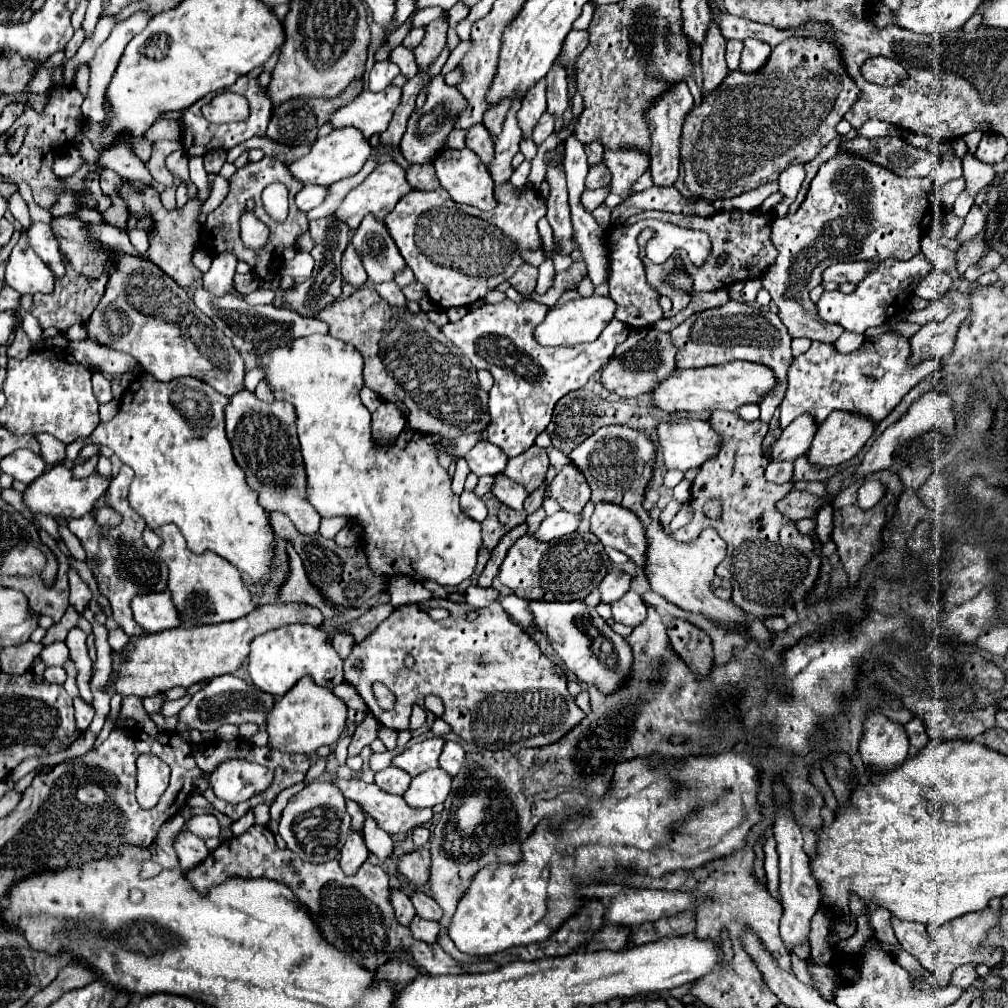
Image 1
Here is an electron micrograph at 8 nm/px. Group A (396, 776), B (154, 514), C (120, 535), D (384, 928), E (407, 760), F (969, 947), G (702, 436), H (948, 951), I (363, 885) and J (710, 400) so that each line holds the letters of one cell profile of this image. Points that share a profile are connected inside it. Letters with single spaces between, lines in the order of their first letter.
A
B
C
D I
E
F H
G
J

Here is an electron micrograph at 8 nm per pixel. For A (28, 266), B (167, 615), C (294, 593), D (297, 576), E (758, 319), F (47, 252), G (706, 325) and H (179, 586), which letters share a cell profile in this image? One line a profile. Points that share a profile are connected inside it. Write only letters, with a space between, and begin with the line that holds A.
A
B
C D
E G
F
H

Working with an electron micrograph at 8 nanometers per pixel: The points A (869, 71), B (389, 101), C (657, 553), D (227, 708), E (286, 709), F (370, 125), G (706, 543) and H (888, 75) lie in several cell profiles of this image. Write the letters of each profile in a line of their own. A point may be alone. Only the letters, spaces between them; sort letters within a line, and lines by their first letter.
A H
B F
C G
D
E

